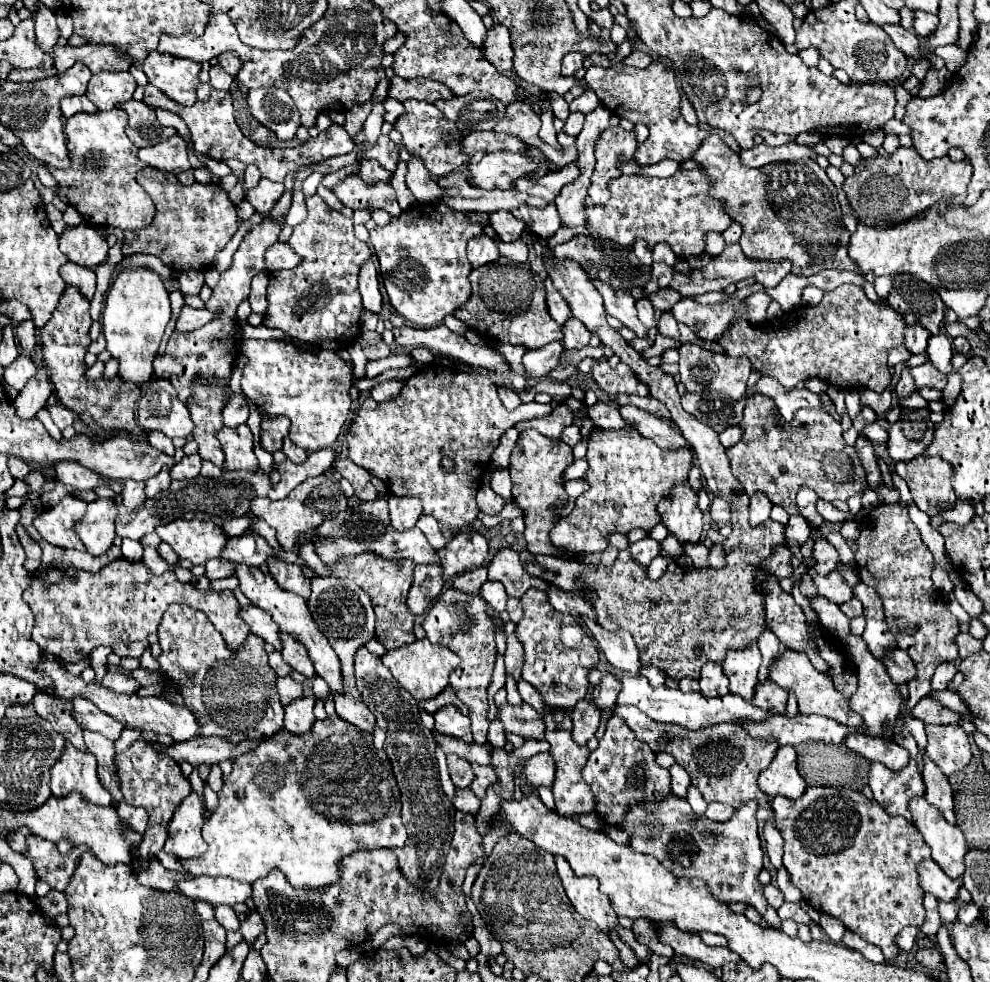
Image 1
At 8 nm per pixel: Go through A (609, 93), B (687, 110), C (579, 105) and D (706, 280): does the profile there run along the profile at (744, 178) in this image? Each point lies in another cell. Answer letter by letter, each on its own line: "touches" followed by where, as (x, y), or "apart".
A: touches (701, 145)
B: apart
C: apart
D: touches (751, 258)

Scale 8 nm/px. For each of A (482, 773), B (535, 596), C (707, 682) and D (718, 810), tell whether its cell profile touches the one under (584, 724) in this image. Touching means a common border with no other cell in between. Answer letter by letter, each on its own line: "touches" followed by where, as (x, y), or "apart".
A: apart
B: touches (577, 702)
C: apart
D: apart

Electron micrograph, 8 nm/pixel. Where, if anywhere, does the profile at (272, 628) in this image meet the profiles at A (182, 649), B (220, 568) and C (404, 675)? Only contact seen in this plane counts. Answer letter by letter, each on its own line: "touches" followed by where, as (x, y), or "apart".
A: touches (258, 636)
B: apart
C: apart

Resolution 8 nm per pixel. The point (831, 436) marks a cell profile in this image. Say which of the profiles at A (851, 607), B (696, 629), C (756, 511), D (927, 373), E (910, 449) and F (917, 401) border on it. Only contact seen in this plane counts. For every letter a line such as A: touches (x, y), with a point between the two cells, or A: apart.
A: apart
B: touches (734, 475)
C: touches (764, 494)
D: apart
E: apart
F: apart

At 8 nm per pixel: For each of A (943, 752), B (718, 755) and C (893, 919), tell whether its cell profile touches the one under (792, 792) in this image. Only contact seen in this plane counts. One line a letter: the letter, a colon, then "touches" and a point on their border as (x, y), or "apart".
A: apart
B: touches (760, 773)
C: touches (789, 798)

